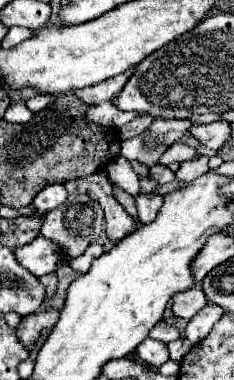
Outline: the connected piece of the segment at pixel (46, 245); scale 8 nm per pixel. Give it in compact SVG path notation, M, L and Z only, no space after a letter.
M38 236L34 242L16 248L16 258L38 278L56 272L68 260L62 248L56 242L46 240L44 236Z

